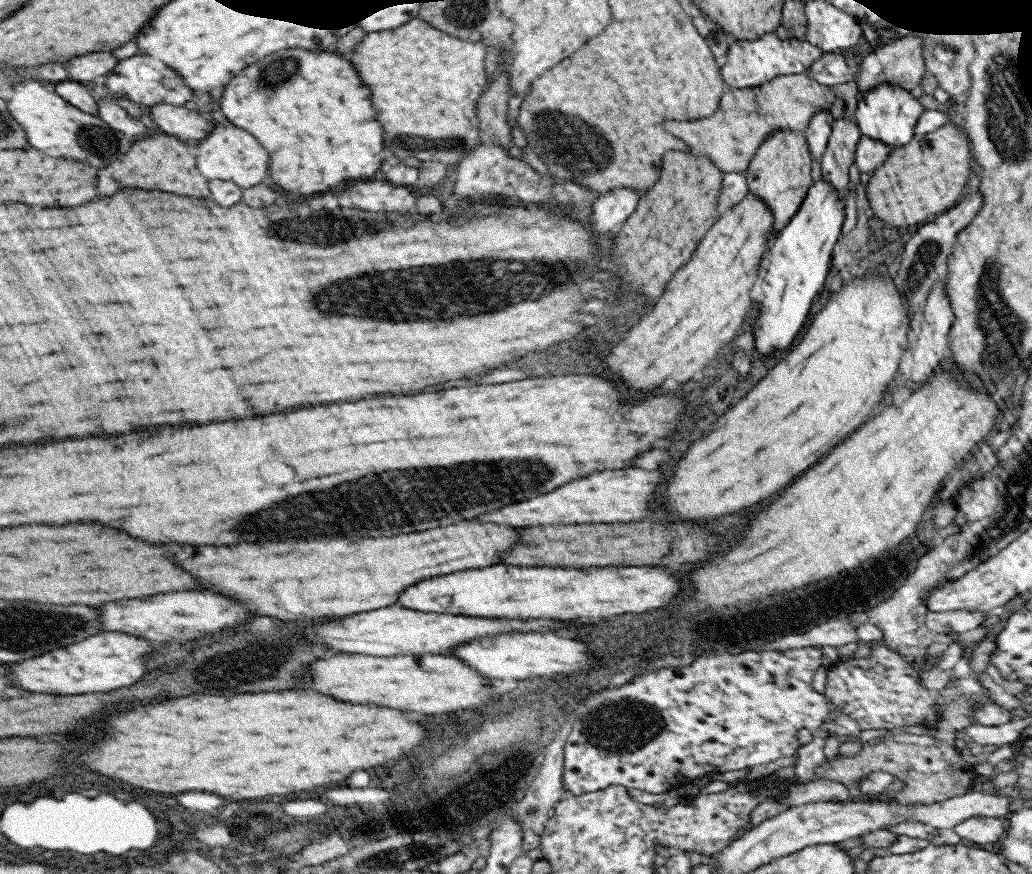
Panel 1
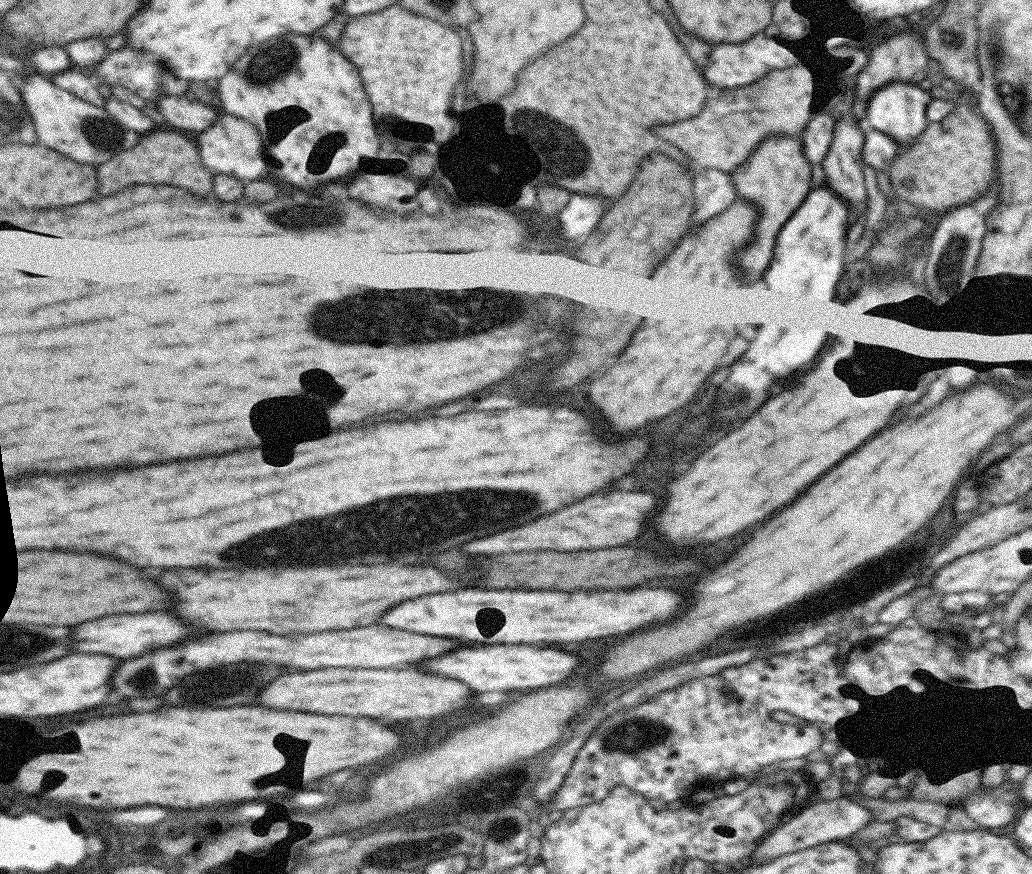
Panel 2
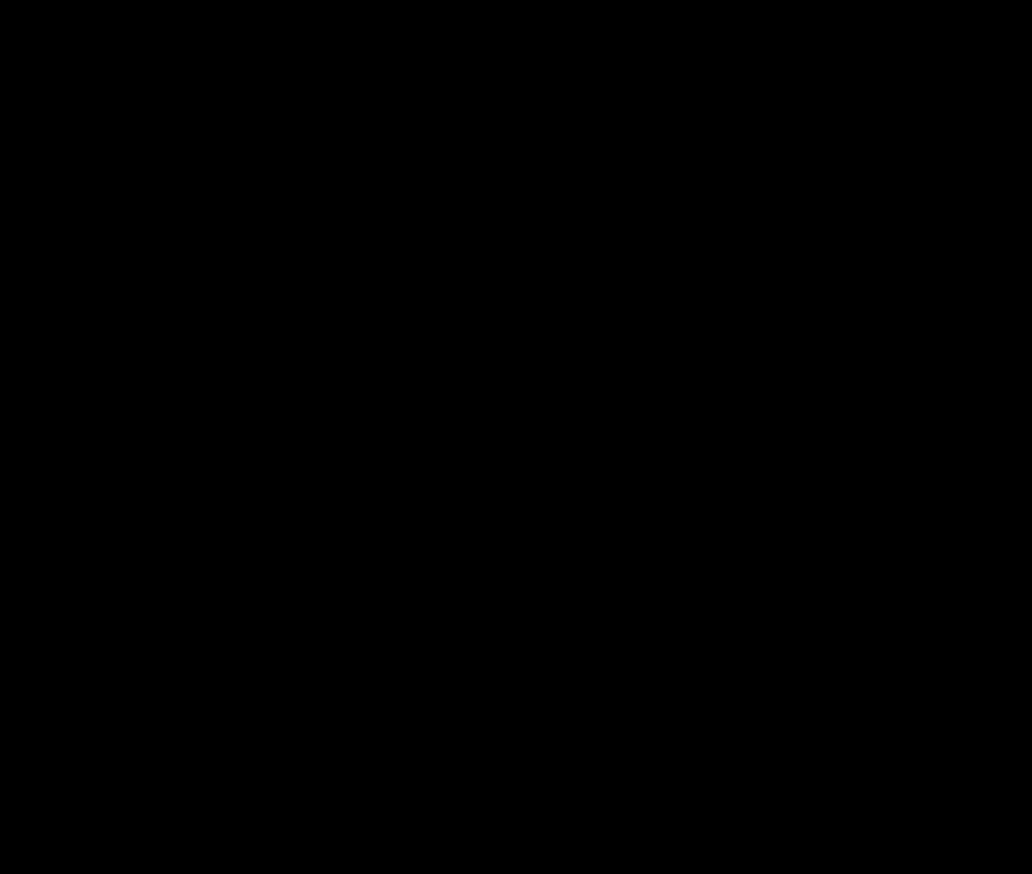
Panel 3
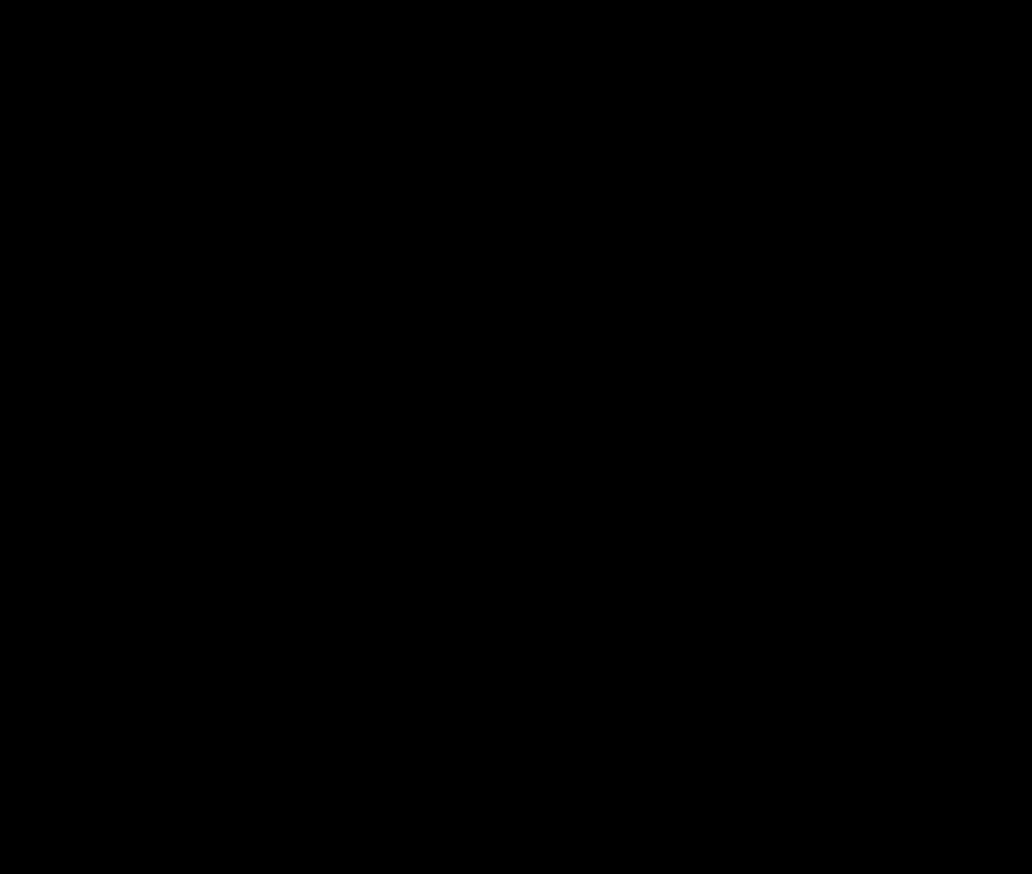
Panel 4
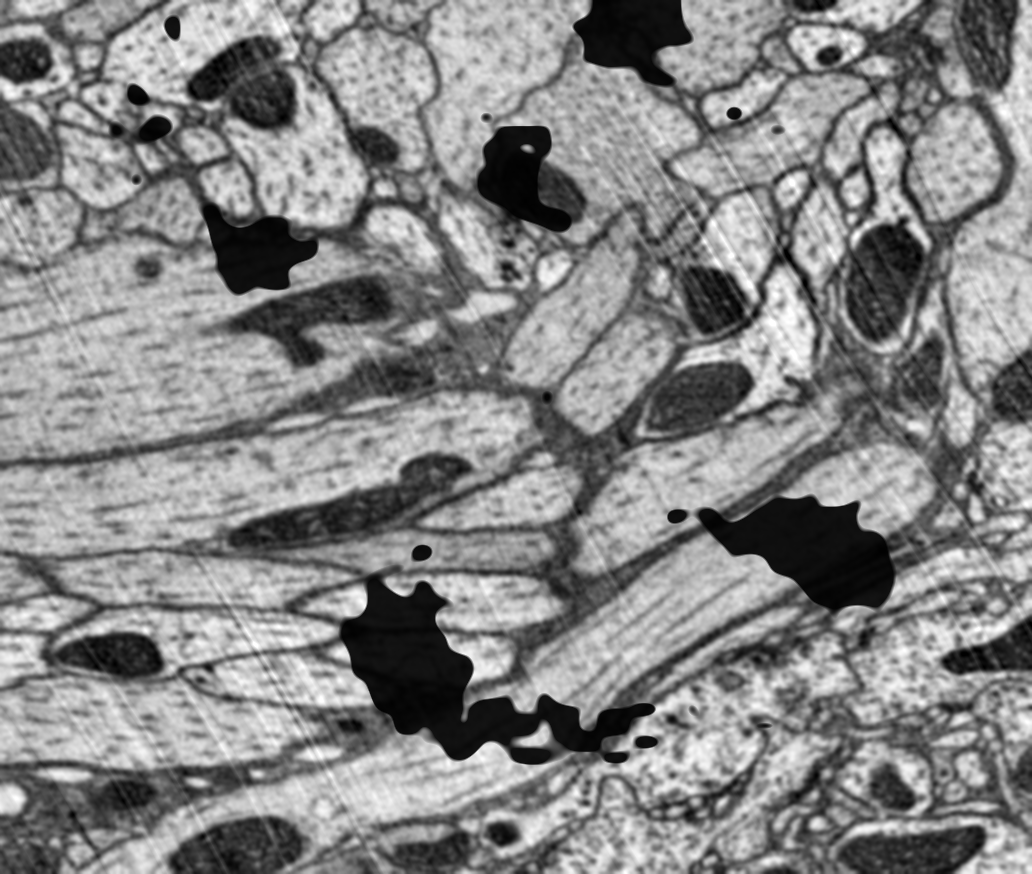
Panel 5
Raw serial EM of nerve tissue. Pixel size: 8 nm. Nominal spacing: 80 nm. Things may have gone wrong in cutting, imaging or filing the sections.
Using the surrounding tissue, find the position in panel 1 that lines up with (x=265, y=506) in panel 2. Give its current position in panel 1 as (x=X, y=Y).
(x=255, y=479)

